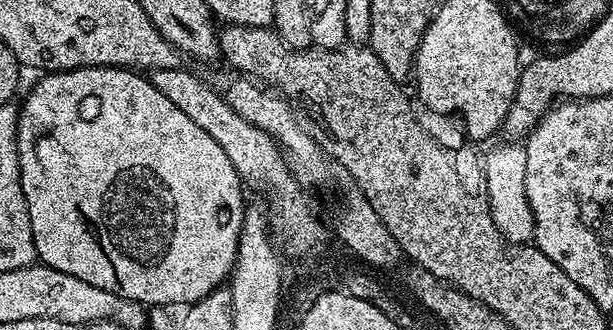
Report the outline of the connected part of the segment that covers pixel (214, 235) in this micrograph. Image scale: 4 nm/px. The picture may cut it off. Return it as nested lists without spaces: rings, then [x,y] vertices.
[[[79,67],[73,71],[53,71],[45,74],[32,87],[32,92],[24,99],[24,107],[19,108],[20,120],[18,121],[18,129],[16,130],[16,144],[18,145],[18,161],[20,162],[20,180],[22,181],[22,193],[26,197],[26,205],[30,213],[30,229],[34,233],[34,245],[36,246],[36,254],[39,262],[46,267],[53,267],[62,273],[70,273],[70,277],[78,277],[82,281],[86,281],[90,285],[98,285],[98,289],[106,289],[110,293],[118,293],[118,297],[126,297],[127,299],[136,299],[139,303],[147,305],[149,308],[167,308],[170,303],[184,303],[183,305],[191,305],[197,303],[202,297],[210,294],[214,288],[221,286],[231,276],[233,267],[236,266],[236,254],[238,253],[238,245],[240,244],[240,230],[244,224],[244,213],[246,204],[244,204],[244,191],[242,180],[237,173],[234,165],[230,163],[230,158],[226,157],[226,152],[210,137],[210,133],[206,133],[201,126],[192,122],[181,109],[173,104],[165,96],[155,88],[148,77],[137,73],[131,69],[123,67]]]

